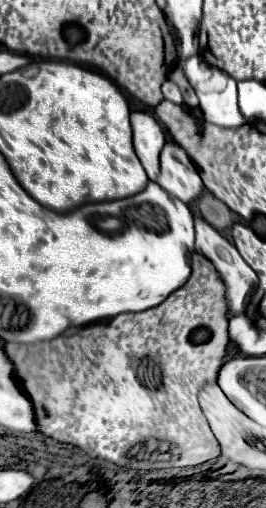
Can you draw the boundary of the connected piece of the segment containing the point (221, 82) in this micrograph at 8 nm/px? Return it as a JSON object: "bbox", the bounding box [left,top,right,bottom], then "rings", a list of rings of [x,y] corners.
{"bbox":[181,54,247,128],"rings":[[[201,54],[189,56],[187,60],[181,62],[181,70],[187,76],[189,84],[193,86],[193,90],[197,92],[199,98],[199,108],[203,112],[203,118],[207,122],[213,122],[217,126],[225,126],[225,128],[239,128],[243,126],[247,120],[239,110],[237,104],[237,82],[223,70],[219,70],[217,66],[209,66]]]}

